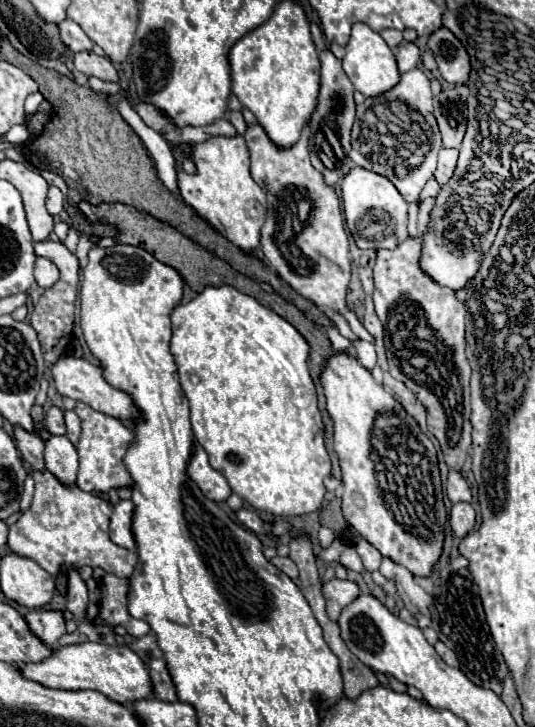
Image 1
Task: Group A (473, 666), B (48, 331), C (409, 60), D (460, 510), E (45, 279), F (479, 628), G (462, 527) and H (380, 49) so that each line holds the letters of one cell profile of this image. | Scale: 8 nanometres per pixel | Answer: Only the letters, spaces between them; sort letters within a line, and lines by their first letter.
A F
B
C
D G
E
H

